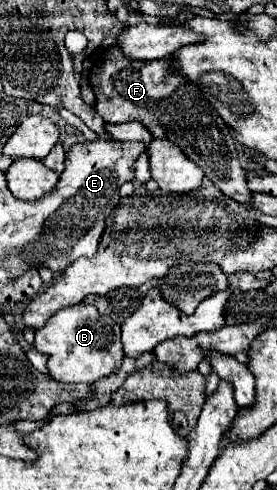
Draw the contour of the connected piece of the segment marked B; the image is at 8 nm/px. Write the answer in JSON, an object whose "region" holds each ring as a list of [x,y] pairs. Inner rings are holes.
{"region":[[[95,306],[63,308],[49,318],[49,322],[35,332],[35,350],[47,356],[51,378],[67,384],[95,384],[119,370],[123,360],[123,344],[119,342],[119,324],[105,322],[105,316]]]}

